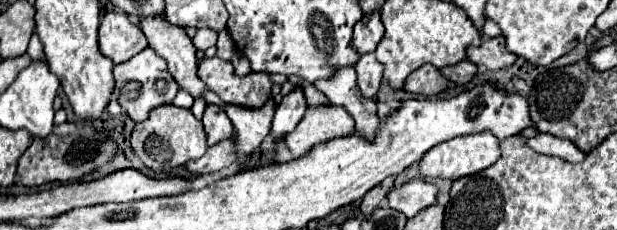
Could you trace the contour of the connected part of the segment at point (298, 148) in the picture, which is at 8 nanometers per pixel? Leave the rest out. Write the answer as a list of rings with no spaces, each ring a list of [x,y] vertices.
[[[334,104],[310,106],[304,118],[294,128],[294,132],[284,136],[284,144],[288,146],[290,154],[298,158],[316,144],[352,132],[354,132],[354,118],[350,118],[344,106],[334,106]]]

